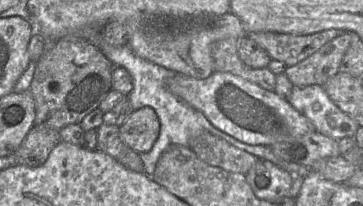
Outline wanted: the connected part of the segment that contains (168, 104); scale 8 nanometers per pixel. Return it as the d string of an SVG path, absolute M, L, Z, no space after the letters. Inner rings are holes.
M102 27L85 29L84 31L81 31L79 33L81 35L80 37L96 45L101 50L101 52L111 61L114 67L123 67L129 72L133 80L133 90L127 96L127 100L129 101L133 111L139 110L143 107L150 107L156 112L160 122L160 133L151 151L139 154L144 164L144 173L147 176L152 177L157 162L165 150L167 150L172 145L180 145L187 147L189 141L203 131L210 132L211 134L225 140L226 142L235 146L236 148L244 150L250 153L251 155L256 156L258 159L268 160L272 162L273 164L289 172L290 175L299 171L301 165L293 162L287 162L278 158L272 152L269 146L249 145L240 142L234 137L215 128L203 115L203 113L192 108L187 103L180 100L178 97L176 97L174 94L170 92L170 90L167 87L167 82L176 73L137 56L128 45L111 46L104 42L99 43L100 28Z

